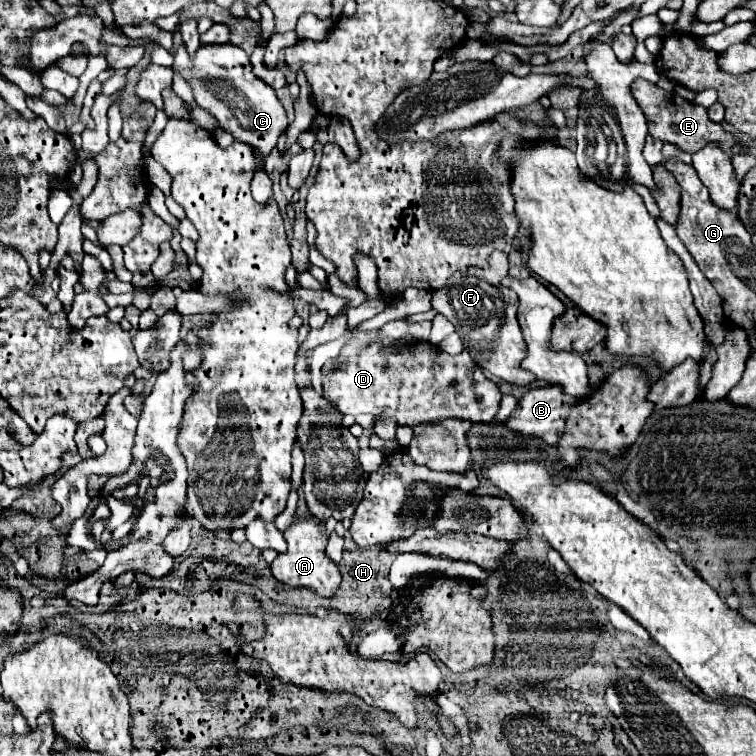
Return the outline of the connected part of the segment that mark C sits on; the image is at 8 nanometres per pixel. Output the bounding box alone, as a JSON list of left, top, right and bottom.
[171,43,289,165]

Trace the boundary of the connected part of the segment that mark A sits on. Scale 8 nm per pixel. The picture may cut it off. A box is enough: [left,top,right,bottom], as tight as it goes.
[271,517,341,597]

